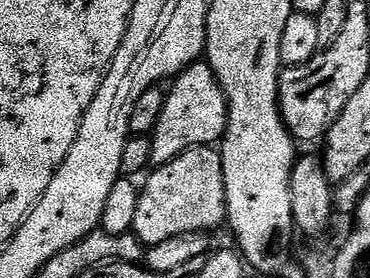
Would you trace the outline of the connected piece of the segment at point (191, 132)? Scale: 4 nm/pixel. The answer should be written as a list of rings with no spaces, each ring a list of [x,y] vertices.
[[[208,61],[194,62],[172,79],[170,86],[173,87],[168,87],[165,95],[163,116],[159,116],[159,124],[151,135],[151,163],[154,167],[165,166],[183,152],[196,150],[198,146],[212,147],[220,143],[229,123],[229,105],[225,93]]]

